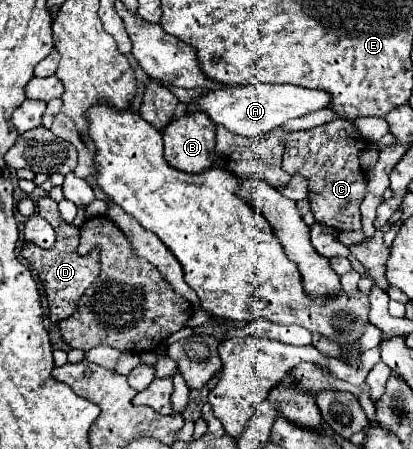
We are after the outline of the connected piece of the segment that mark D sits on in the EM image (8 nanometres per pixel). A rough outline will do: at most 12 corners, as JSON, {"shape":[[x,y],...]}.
{"shape":[[42,197],[38,213],[56,243],[20,251],[44,279],[54,323],[76,311],[102,269],[98,251],[78,255],[78,227]]}

